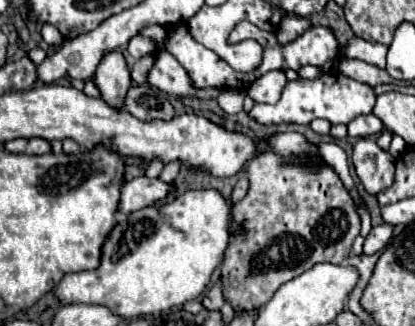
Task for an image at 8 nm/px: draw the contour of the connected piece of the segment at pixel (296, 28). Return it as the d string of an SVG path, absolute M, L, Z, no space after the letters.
M283 17L277 27L277 41L279 41L279 45L287 45L311 27L313 27L313 23L307 17Z

